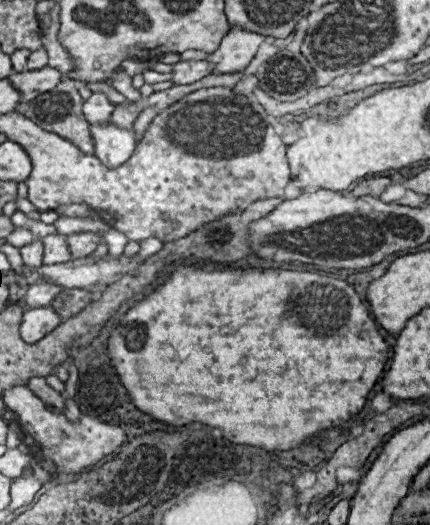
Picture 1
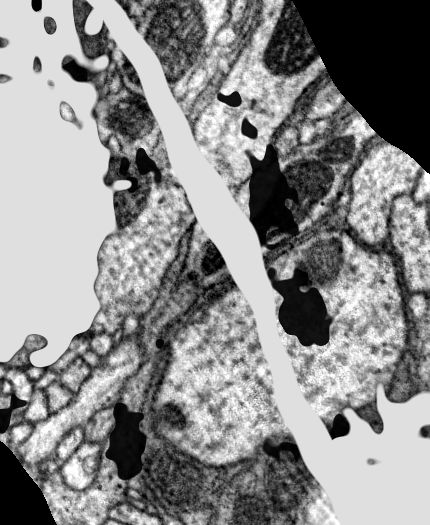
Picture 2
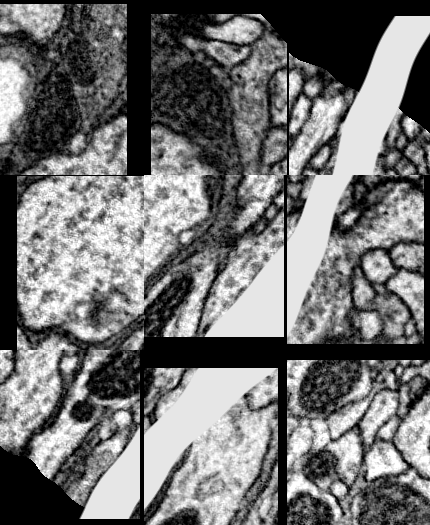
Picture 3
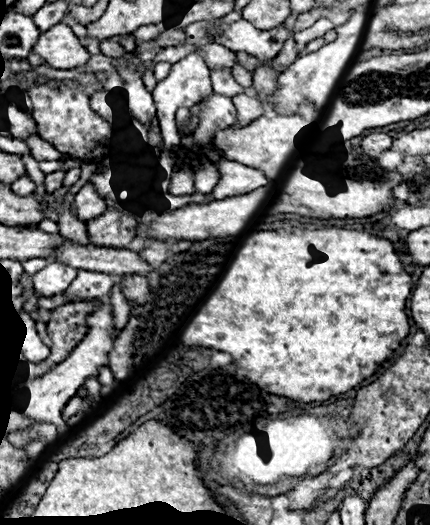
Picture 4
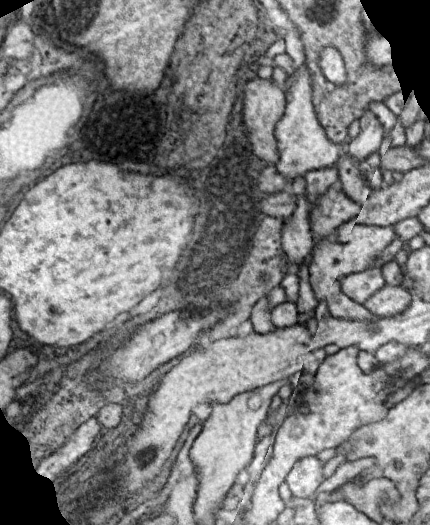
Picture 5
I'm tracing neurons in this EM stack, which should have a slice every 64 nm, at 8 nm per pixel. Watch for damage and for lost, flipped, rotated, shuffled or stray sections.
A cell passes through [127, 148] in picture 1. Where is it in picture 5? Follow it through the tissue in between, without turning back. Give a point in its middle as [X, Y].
[358, 287]

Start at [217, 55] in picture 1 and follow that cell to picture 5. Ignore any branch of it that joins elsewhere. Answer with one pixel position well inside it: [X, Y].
[342, 520]

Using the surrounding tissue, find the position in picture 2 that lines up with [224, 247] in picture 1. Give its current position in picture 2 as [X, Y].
[184, 289]

